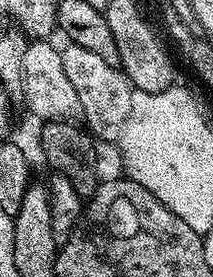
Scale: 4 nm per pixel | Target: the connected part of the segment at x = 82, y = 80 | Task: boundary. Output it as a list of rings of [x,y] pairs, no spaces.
[[[67,44],[62,47],[61,53],[65,64],[65,76],[69,76],[73,89],[77,91],[77,96],[81,100],[83,109],[81,118],[86,129],[100,143],[114,143],[121,134],[122,126],[129,114],[130,96],[133,89],[131,83],[128,82],[119,66],[105,64],[105,60],[89,52],[89,48]]]

